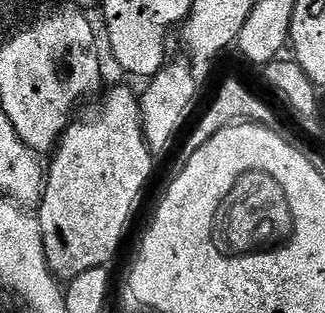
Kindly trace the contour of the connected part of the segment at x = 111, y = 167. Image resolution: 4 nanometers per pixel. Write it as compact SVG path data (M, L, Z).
M113 87L100 96L101 108L89 111L85 119L74 118L57 142L52 152L53 164L48 164L45 186L39 204L41 240L47 257L47 265L58 280L74 279L87 269L95 269L112 264L121 238L129 227L133 206L145 187L145 182L153 175L155 156L145 142L145 130L141 127L141 101L138 92L129 87Z

